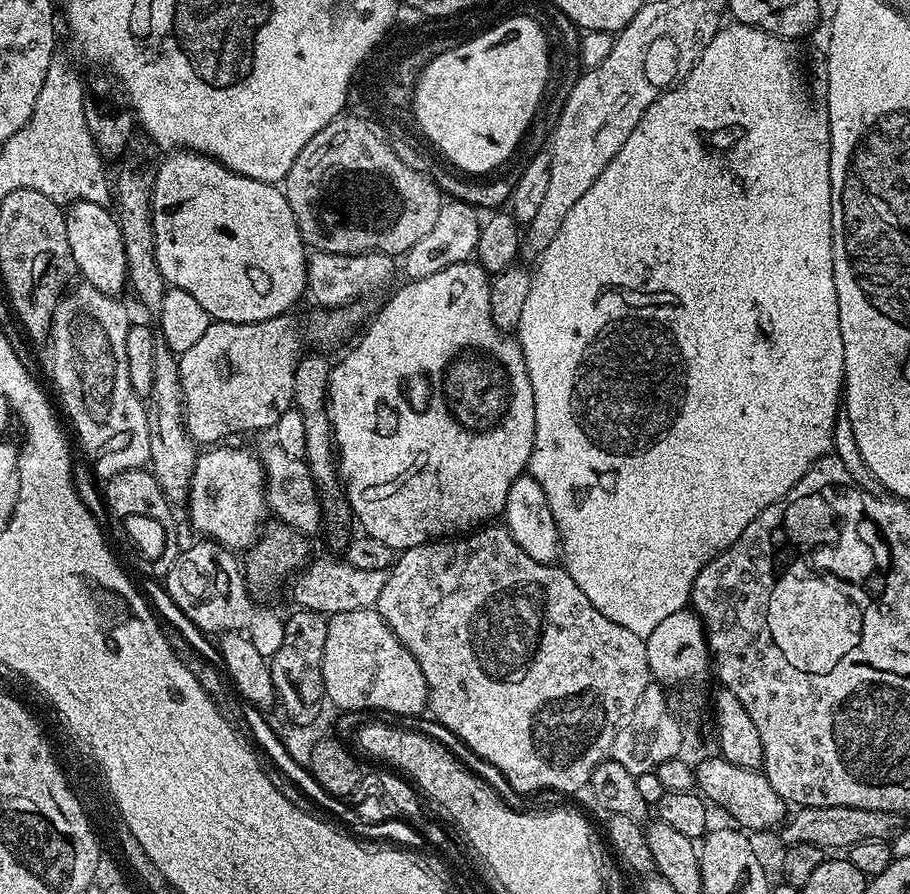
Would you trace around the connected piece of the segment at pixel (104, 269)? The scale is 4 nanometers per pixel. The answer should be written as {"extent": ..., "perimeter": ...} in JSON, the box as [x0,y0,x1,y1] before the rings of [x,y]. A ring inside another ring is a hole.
{"extent":[64,201,129,297],"perimeter":[[[75,201],[64,214],[66,238],[70,238],[70,254],[76,263],[76,271],[81,277],[84,275],[83,283],[102,290],[107,296],[119,297],[120,291],[129,283],[126,250],[117,217],[108,210],[103,204]]]}

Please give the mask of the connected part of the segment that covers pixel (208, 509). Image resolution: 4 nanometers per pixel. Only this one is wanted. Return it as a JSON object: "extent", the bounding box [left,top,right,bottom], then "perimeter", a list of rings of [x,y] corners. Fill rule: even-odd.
{"extent":[186,446,270,550],"perimeter":[[[212,446],[197,455],[195,479],[186,504],[188,520],[201,537],[231,550],[247,550],[265,523],[264,515],[270,512],[264,491],[264,466],[255,451],[224,447],[228,446]]]}

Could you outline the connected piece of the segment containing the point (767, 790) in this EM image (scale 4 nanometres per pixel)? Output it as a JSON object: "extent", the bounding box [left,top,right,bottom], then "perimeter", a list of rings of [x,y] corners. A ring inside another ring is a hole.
{"extent":[694,754,786,833],"perimeter":[[[713,754],[709,760],[702,761],[700,765],[697,763],[694,771],[696,788],[700,795],[705,801],[713,805],[716,803],[732,819],[729,821],[735,822],[741,829],[749,833],[764,832],[767,828],[774,827],[776,823],[777,827],[785,819],[786,801],[774,790],[774,786],[770,786],[763,771],[731,765],[719,754]]]}

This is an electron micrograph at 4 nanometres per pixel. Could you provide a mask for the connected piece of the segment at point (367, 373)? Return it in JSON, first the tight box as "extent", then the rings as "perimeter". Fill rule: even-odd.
{"extent":[328,260,534,550],"perimeter":[[[463,260],[460,264],[454,266],[446,266],[446,270],[438,270],[438,274],[430,274],[421,280],[408,280],[404,285],[389,298],[384,304],[384,309],[371,320],[370,323],[363,329],[364,337],[341,358],[340,361],[331,365],[328,373],[328,415],[332,417],[332,434],[334,437],[334,448],[338,453],[338,471],[342,477],[344,485],[344,494],[348,498],[348,504],[352,507],[352,515],[355,523],[361,524],[363,531],[369,536],[378,538],[378,542],[386,542],[386,546],[390,546],[394,550],[403,550],[413,548],[419,544],[426,544],[433,540],[441,538],[452,538],[457,534],[468,534],[473,530],[479,529],[481,526],[487,525],[495,516],[499,517],[503,513],[508,495],[510,494],[510,486],[518,477],[525,475],[528,467],[528,459],[532,453],[534,446],[534,390],[530,386],[530,376],[526,370],[526,360],[520,349],[520,341],[515,335],[509,334],[507,331],[501,330],[494,322],[494,318],[490,314],[490,274],[482,265],[473,262],[472,260]]]}

